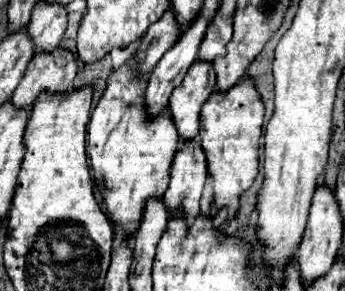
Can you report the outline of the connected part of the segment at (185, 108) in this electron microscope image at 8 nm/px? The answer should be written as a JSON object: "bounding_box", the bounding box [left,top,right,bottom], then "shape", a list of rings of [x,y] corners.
{"bounding_box":[170,61,216,141],"shape":[[[196,61],[184,81],[172,91],[170,97],[170,117],[182,141],[192,141],[198,137],[200,109],[210,93],[216,89],[216,73],[212,63]]]}

